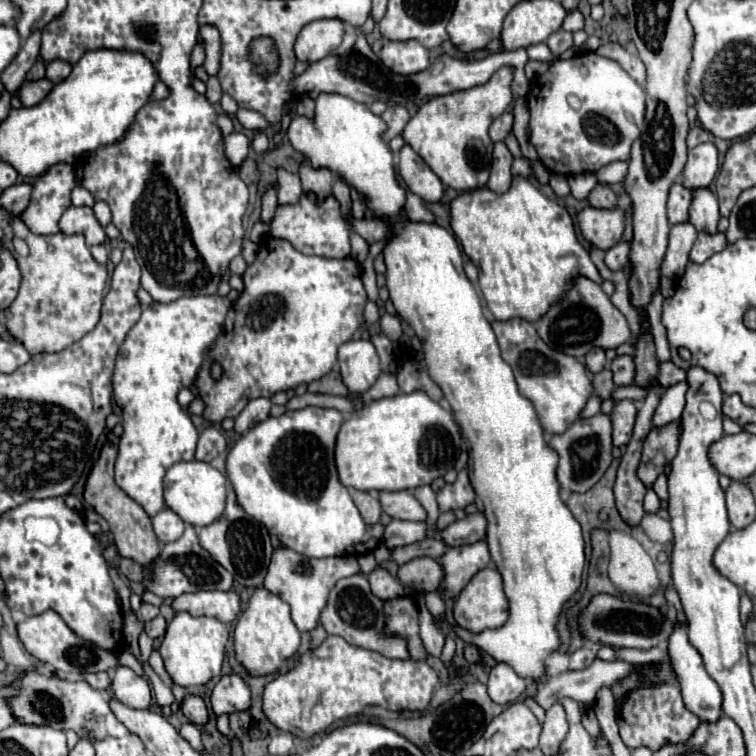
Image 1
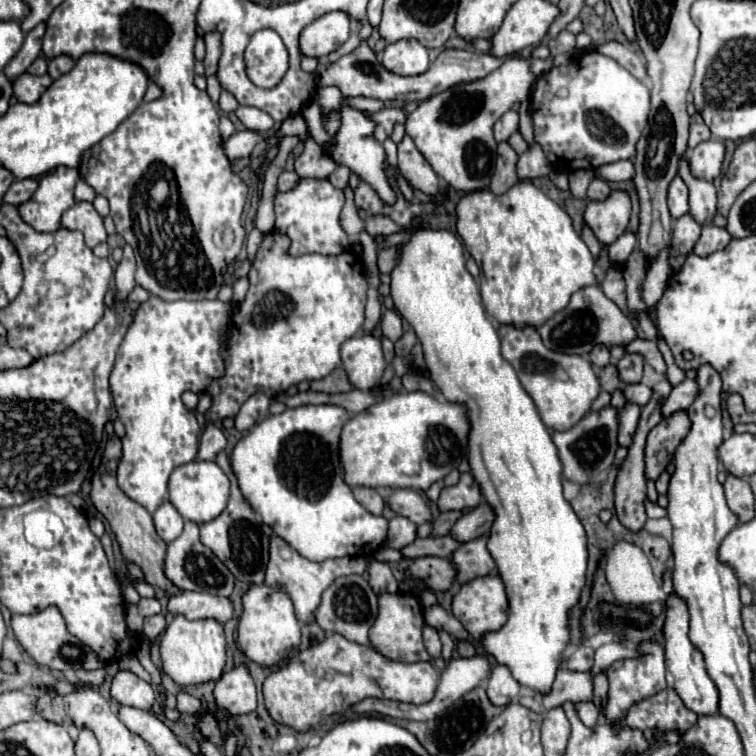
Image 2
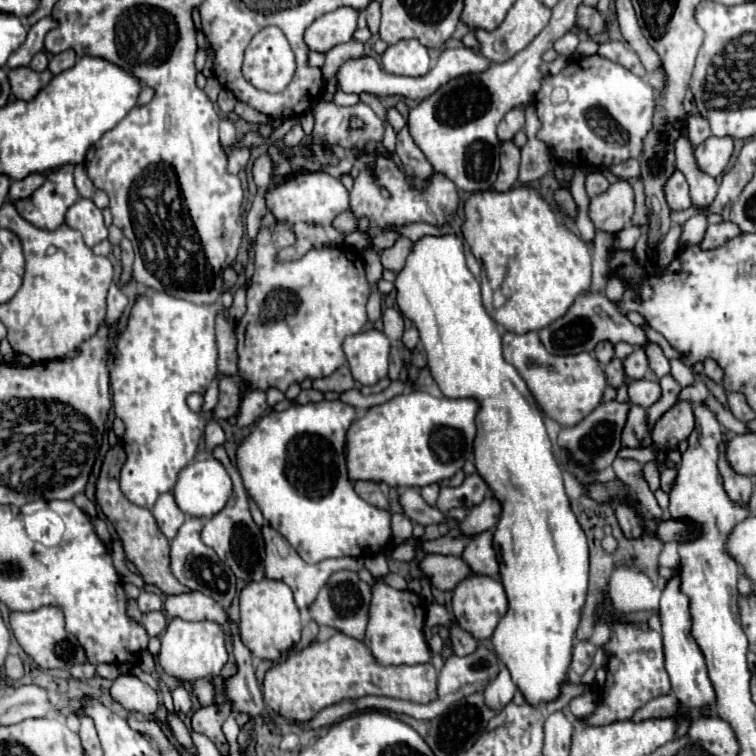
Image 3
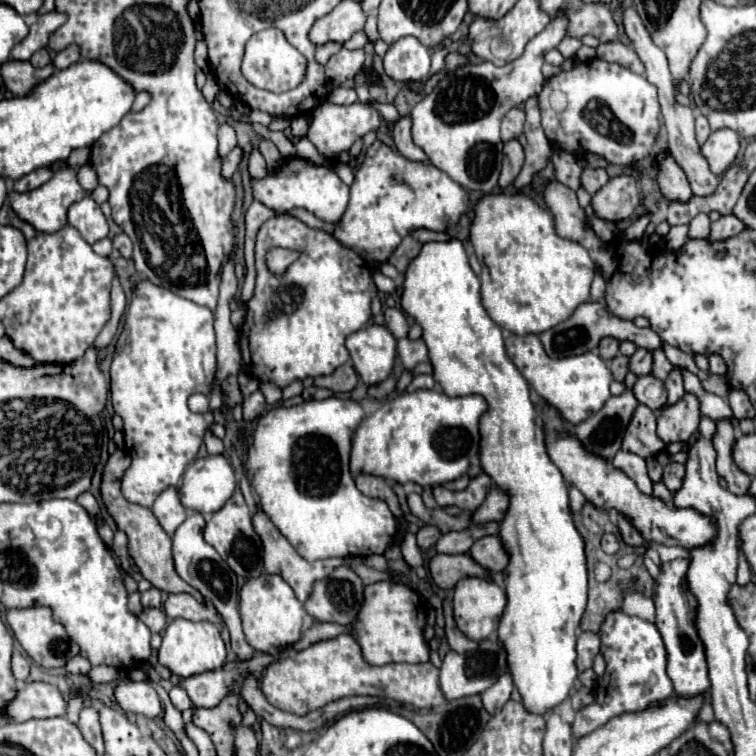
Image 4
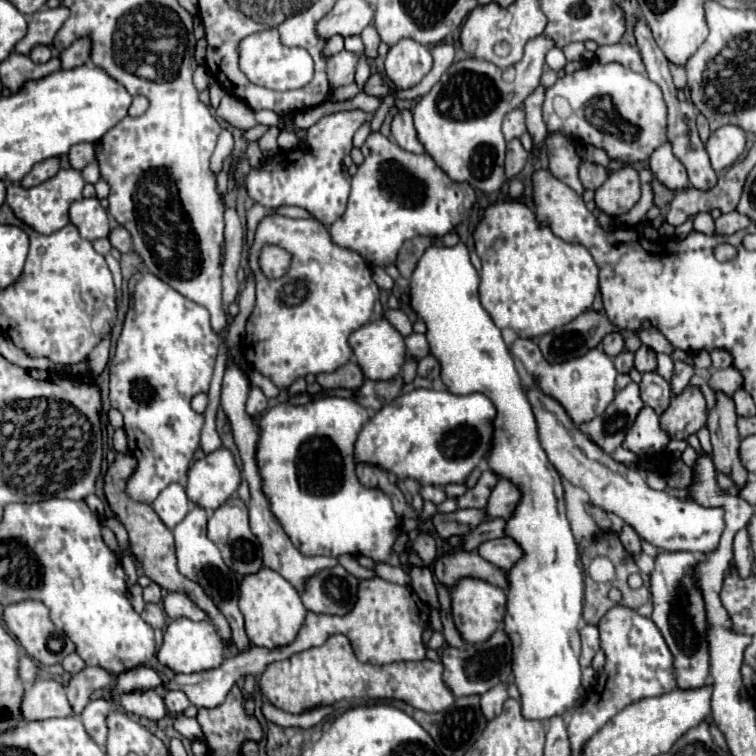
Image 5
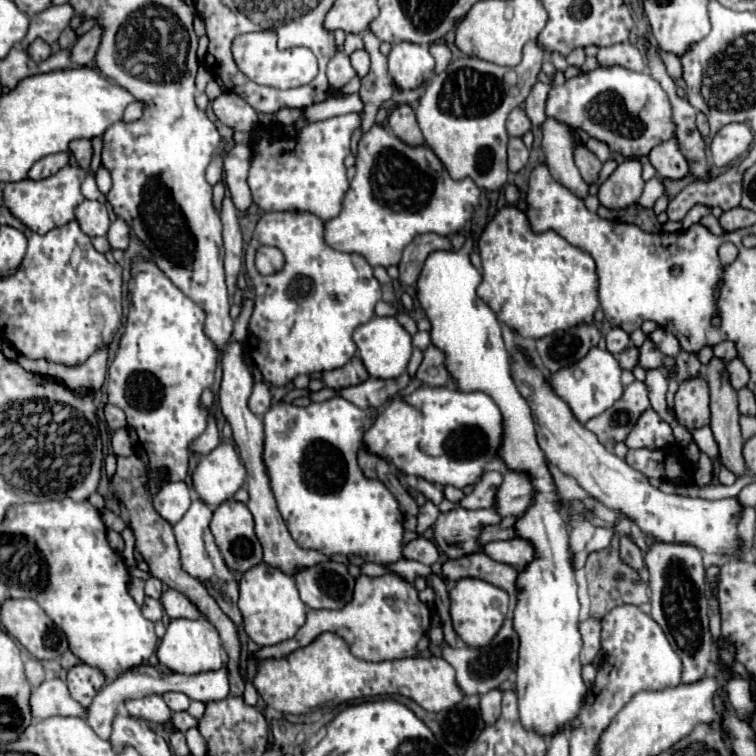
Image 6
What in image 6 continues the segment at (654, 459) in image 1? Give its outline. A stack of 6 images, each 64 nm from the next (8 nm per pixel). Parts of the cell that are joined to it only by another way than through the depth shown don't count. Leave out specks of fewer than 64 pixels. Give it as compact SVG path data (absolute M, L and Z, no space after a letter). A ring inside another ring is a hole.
M694 376L680 382L680 388L674 396L676 420L692 428L702 428L710 424L710 388L706 378Z

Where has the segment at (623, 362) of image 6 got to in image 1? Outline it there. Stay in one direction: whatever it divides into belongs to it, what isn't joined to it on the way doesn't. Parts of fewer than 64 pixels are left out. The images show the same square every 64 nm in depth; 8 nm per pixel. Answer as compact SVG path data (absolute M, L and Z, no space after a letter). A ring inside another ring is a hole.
M604 368L602 372L594 374L592 376L592 382L594 382L594 392L600 398L610 398L612 396L612 390L616 388L616 384L612 380L612 370L610 368Z

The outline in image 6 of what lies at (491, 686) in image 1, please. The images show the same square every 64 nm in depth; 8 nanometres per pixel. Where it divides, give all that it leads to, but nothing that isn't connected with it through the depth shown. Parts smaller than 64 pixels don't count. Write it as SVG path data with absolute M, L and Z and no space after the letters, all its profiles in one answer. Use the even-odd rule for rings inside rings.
M492 690L486 692L480 698L480 710L482 710L482 720L488 724L494 724L500 716L500 700L502 700L502 692L500 690Z

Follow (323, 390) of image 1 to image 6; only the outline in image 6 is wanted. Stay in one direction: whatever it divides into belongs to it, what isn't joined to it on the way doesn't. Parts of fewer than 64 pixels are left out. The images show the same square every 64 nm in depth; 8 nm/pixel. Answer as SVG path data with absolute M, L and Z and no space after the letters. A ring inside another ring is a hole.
M354 356L346 366L322 374L324 384L328 388L334 388L334 390L346 388L346 386L356 386L356 384L368 380L368 376L370 374L366 372L366 368L364 368L364 364L362 364L362 360L358 356Z

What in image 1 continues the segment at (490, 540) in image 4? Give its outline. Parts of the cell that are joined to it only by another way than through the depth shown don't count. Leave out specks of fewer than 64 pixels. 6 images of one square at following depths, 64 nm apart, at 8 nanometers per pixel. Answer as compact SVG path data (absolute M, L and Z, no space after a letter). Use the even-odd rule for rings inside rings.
M480 540L476 544L450 548L438 562L446 572L446 578L442 580L438 592L442 598L452 598L460 594L460 590L480 568L490 566L490 552L486 542Z

